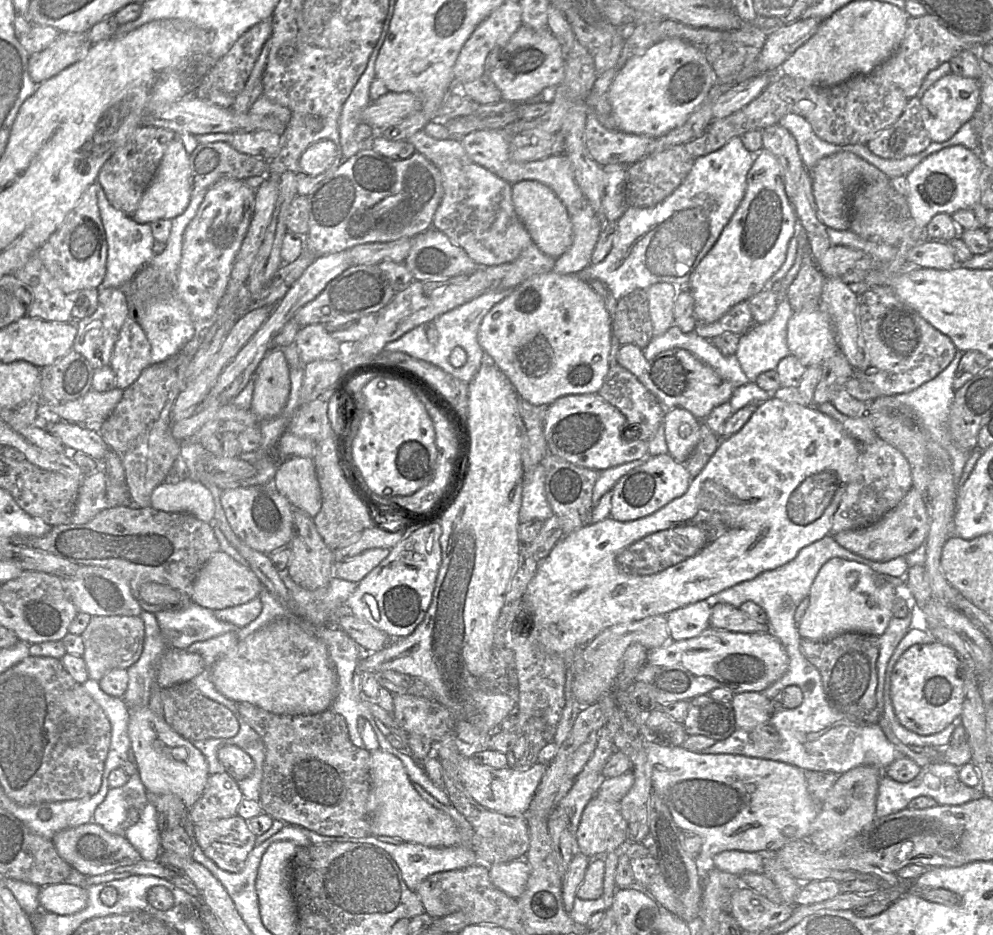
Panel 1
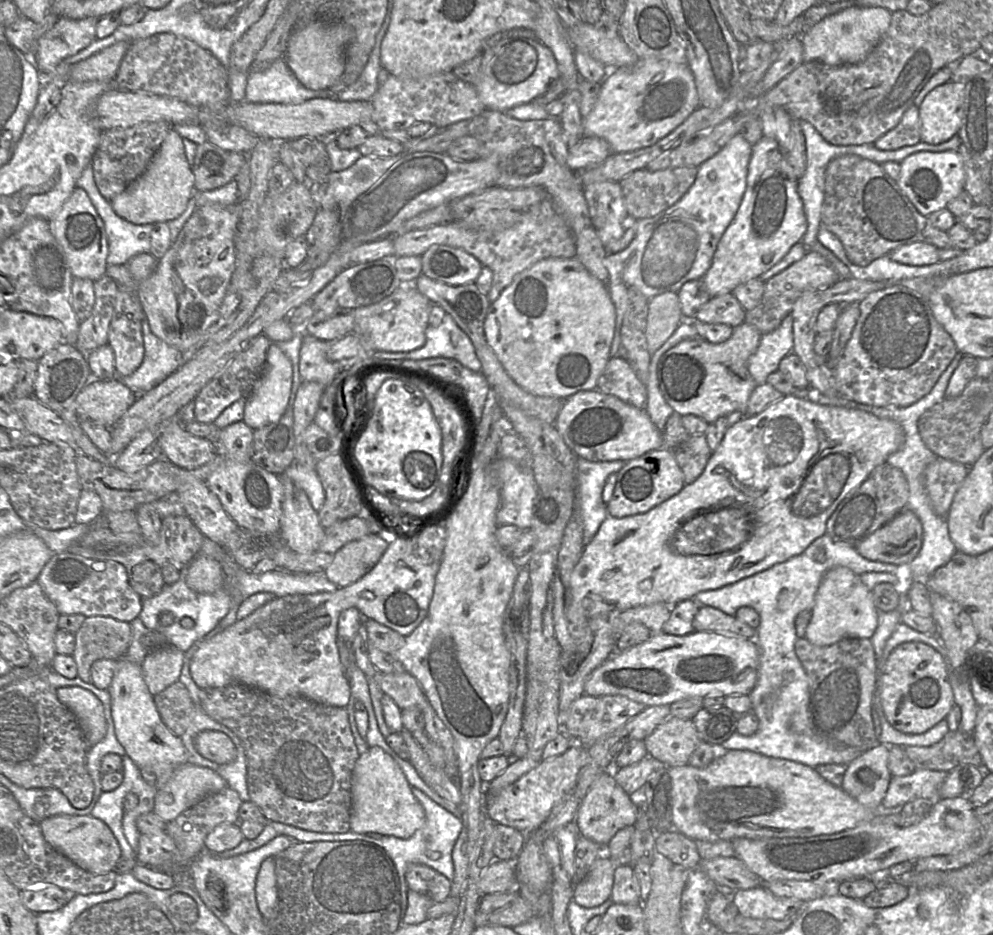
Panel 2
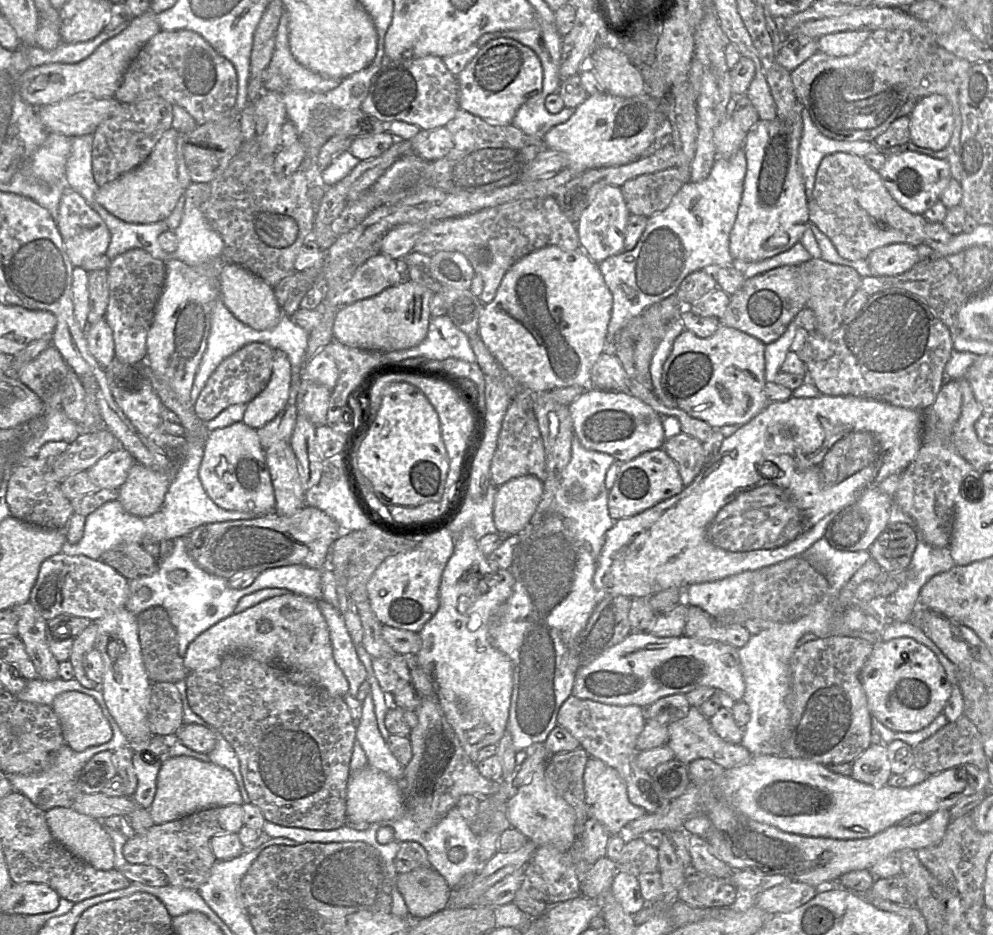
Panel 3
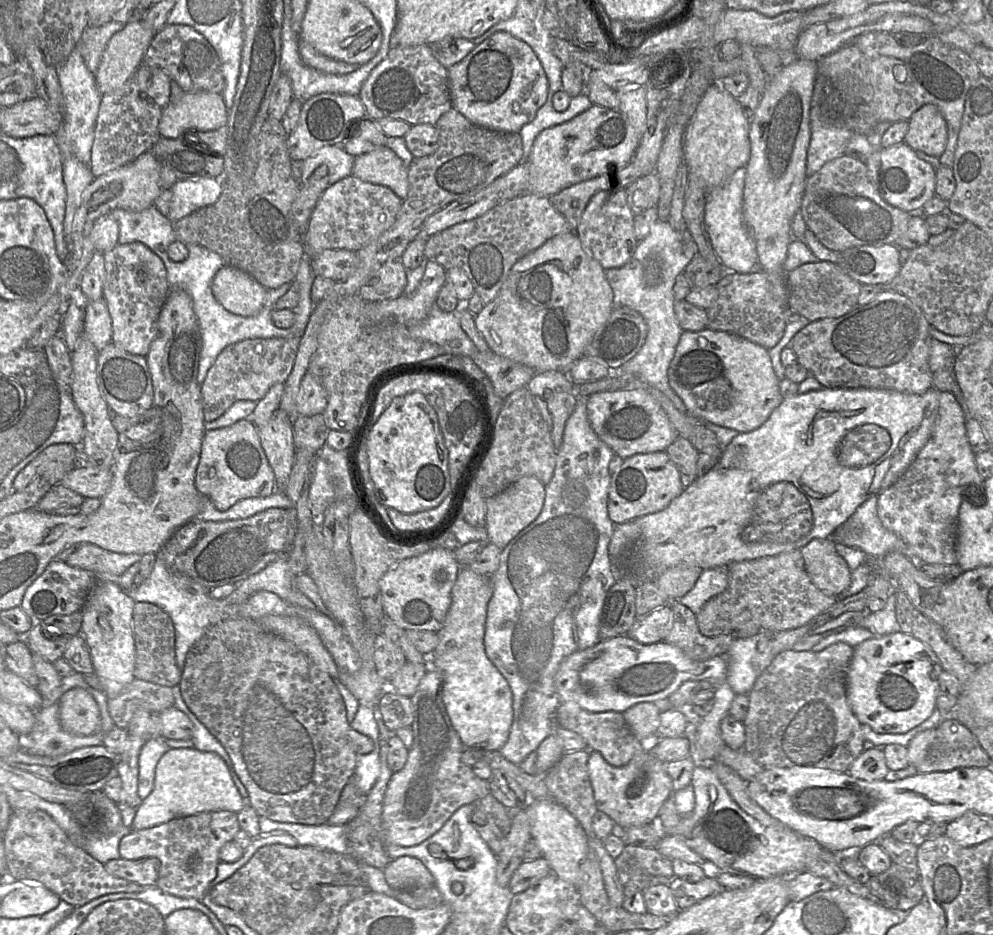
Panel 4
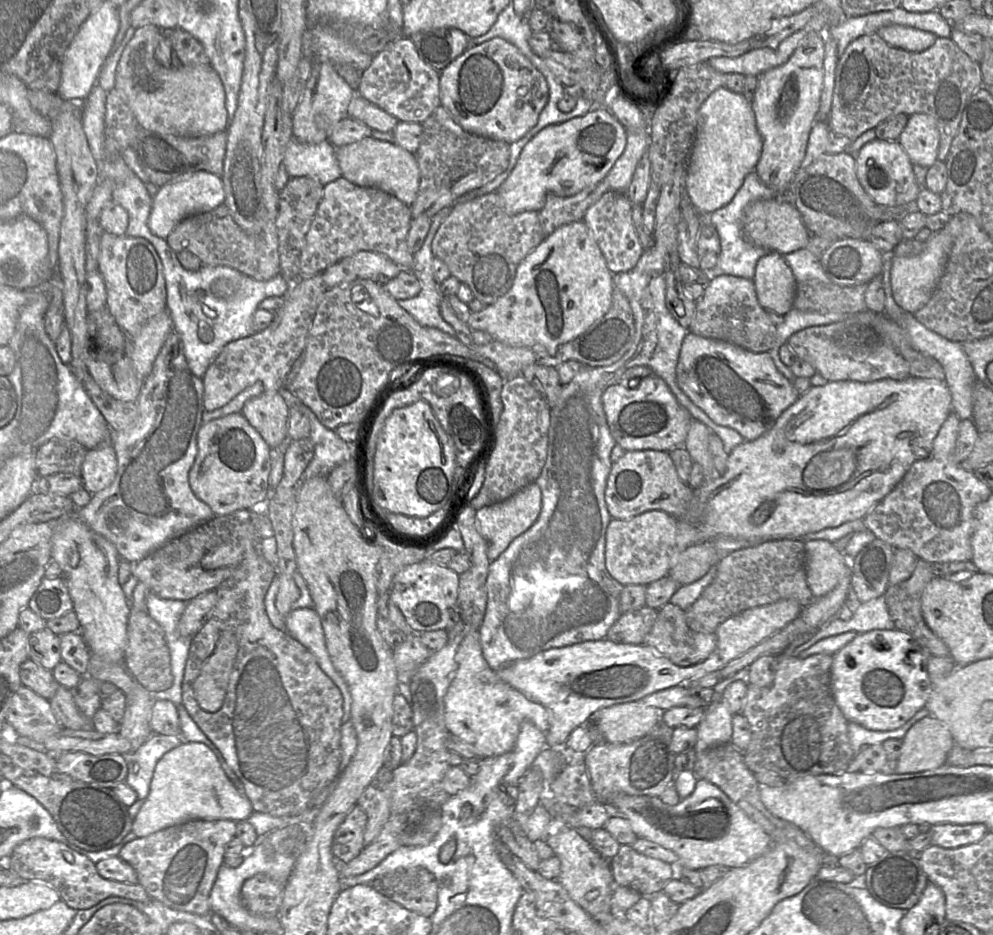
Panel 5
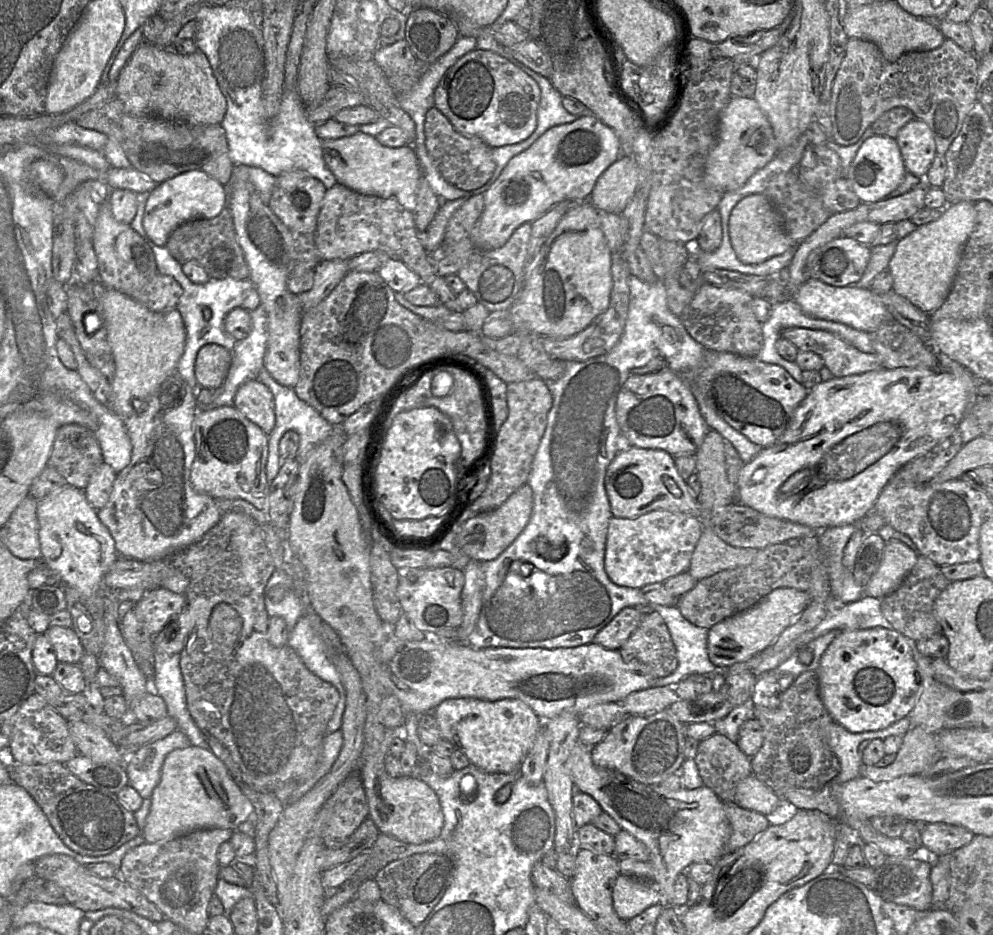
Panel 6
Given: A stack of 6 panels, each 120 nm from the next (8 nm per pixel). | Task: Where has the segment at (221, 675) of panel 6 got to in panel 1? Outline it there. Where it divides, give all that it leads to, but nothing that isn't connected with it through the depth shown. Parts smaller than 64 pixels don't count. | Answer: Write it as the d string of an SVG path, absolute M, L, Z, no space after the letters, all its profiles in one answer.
M238 703L238 712L264 744L265 762L258 800L264 813L273 820L301 826L324 836L372 835L368 811L371 793L370 752L351 742L342 715L331 709L316 714L280 715L249 703Z

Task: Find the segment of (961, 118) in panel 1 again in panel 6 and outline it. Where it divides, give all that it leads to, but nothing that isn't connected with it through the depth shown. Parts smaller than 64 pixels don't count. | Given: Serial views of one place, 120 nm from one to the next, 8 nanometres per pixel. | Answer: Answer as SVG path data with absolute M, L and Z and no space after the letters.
M915 118L899 130L895 139L907 172L924 179L936 156L936 143L929 126Z

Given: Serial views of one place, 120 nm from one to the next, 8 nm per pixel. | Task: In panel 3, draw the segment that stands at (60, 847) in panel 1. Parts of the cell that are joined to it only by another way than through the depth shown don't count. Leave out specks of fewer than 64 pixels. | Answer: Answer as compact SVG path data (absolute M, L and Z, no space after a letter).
M54 807L45 811L45 818L53 837L73 855L98 870L114 868L112 841L100 820L65 807Z

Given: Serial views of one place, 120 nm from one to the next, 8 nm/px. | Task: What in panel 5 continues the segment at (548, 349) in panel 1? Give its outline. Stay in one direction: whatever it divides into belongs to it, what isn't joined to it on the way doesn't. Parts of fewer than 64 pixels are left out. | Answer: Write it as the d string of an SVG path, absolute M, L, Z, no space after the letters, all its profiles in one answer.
M584 220L562 225L555 229L555 231L553 231L550 235L548 235L532 252L530 252L521 261L516 269L516 275L511 288L495 303L486 305L485 308L480 312L471 313L467 325L472 330L488 332L494 340L513 347L543 346L545 348L557 348L569 341L576 339L609 311L612 305L612 293L614 289L612 275L613 274L607 266L605 257L603 256L598 244L593 238Z

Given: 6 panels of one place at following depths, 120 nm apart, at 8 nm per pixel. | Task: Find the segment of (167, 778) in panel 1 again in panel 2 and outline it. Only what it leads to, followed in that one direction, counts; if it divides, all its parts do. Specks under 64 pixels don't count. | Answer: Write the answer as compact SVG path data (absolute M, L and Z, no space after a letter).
M125 657L116 660L117 666L107 689L111 697L111 714L119 743L136 766L141 769L157 763L170 763L175 767L189 764L188 751L181 738L163 723L153 696L143 678L142 667Z

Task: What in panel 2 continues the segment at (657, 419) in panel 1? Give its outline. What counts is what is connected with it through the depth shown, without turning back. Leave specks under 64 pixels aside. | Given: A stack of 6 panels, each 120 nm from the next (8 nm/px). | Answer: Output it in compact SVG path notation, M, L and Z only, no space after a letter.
M611 357L598 379L597 390L639 409L646 409L647 388L626 359Z

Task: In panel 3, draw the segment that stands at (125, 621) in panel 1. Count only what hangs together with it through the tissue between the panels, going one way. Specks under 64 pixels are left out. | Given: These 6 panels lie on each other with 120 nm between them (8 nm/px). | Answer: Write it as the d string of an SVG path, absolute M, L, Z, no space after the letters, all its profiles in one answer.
M92 622L74 639L72 651L70 654L70 662L74 670L74 678L84 687L91 689L100 689L100 685L89 679L83 667L84 656L94 649L97 636L97 623Z

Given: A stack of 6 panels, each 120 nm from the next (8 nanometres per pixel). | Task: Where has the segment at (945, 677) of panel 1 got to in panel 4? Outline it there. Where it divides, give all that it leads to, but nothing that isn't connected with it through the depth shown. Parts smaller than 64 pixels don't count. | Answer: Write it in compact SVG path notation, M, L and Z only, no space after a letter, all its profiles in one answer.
M902 631L874 636L854 647L847 677L847 699L857 719L874 731L906 733L936 709L941 671L934 651L914 636Z

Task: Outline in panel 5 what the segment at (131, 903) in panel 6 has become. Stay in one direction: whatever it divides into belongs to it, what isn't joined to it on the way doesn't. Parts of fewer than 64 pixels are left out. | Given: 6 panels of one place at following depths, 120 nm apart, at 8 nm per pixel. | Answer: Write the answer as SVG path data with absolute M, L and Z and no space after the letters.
M33 837L16 846L5 864L25 881L42 882L51 886L59 893L61 900L77 911L91 908L111 896L139 902L151 899L139 883L128 884L105 879L97 872L95 863L85 855L61 842L44 837Z

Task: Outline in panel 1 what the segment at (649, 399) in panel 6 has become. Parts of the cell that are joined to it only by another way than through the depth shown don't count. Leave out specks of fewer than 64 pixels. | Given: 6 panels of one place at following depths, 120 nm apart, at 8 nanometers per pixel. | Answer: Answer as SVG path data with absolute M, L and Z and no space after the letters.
M598 393L570 394L560 397L546 407L544 435L547 452L574 465L596 471L646 458L649 442L626 440L623 437L625 424L625 416Z

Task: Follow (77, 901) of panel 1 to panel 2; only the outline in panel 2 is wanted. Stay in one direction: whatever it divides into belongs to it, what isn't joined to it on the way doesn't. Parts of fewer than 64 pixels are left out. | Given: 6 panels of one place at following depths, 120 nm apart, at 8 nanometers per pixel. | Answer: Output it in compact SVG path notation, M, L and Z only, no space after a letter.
M53 884L31 885L20 890L21 901L31 912L52 912L62 908L66 903L67 892Z

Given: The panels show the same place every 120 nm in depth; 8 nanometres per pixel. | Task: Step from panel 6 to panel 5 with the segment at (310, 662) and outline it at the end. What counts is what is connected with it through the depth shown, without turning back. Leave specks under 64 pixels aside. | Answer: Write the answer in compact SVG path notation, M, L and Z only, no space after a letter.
M314 608L291 610L285 617L285 631L314 655L322 671L339 688L343 698L342 723L346 723L351 717L352 696L345 680L331 662L321 621Z

